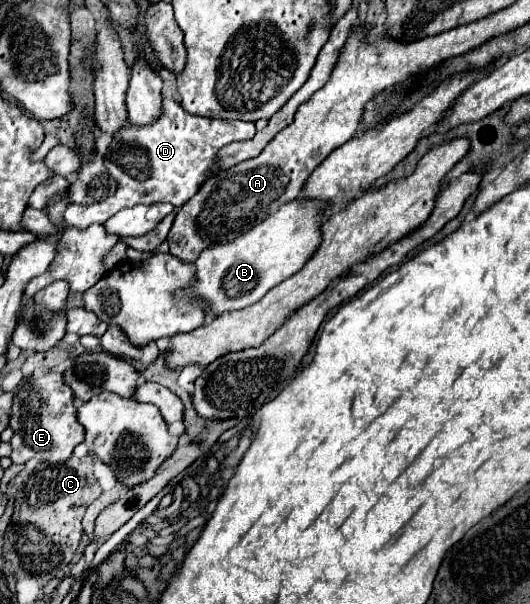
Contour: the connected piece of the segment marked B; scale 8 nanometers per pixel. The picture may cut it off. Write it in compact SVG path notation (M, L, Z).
M298 197L282 205L276 213L270 213L262 223L242 233L234 241L204 249L204 253L200 253L200 257L194 261L198 269L198 283L190 293L206 299L214 317L260 301L288 275L298 273L310 259L312 251L318 249L322 241L322 217L326 209L328 203Z

